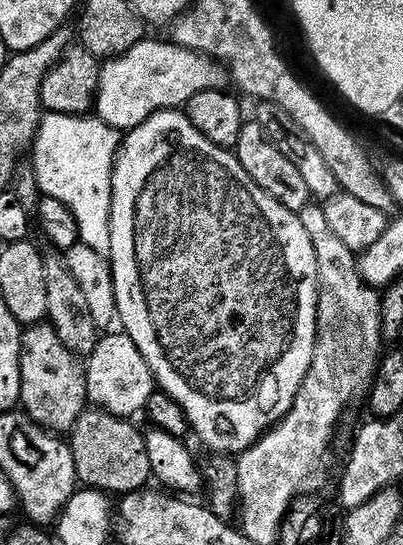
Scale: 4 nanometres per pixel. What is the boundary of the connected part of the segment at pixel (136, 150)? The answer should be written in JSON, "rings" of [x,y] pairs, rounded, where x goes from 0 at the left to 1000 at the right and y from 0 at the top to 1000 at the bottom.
{"rings":[[[402,198],[335,235],[313,237],[285,283],[275,321],[275,398],[270,400],[270,479],[280,503],[280,532],[290,547],[290,587],[303,607],[330,620],[330,635],[350,642],[350,657],[385,690],[387,706],[459,752],[476,794],[486,793],[533,833],[591,833],[640,807],[675,778],[685,778],[727,745],[727,730],[777,664],[792,512],[777,444],[747,415],[739,389],[707,385],[687,363],[667,363],[588,297],[581,277],[538,268],[509,253],[469,224],[464,211],[432,198]]]}

